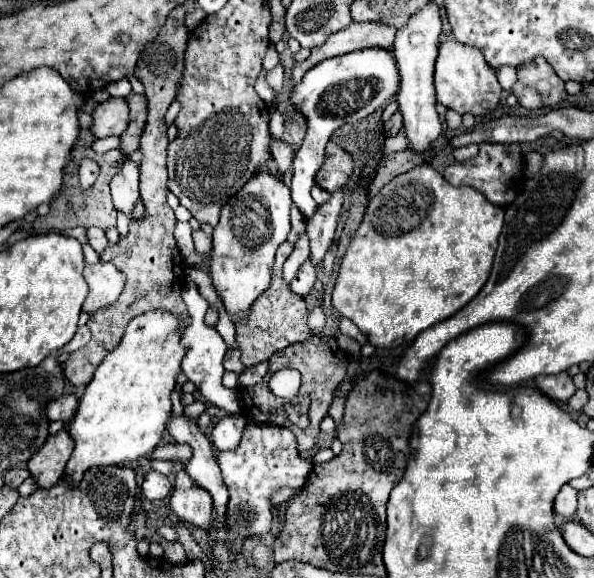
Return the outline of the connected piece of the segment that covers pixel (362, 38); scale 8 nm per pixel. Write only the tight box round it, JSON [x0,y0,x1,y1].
[292,22,396,85]

